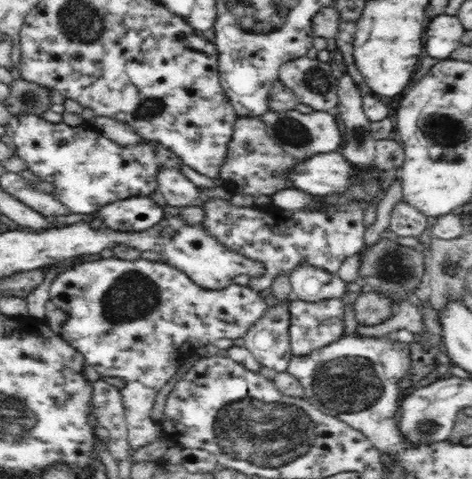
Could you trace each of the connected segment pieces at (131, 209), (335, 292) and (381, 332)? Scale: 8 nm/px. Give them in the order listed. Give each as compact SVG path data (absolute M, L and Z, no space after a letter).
M138 195L104 206L96 212L96 216L102 219L102 226L112 228L112 230L140 232L158 224L165 217L164 206L163 202L157 204L151 196Z
M308 262L298 264L289 274L289 280L294 299L316 303L326 299L349 297L346 283L337 272L326 272L324 269L308 265Z
M403 299L397 303L398 306L393 309L393 315L389 319L371 327L360 325L355 332L358 335L381 337L394 335L395 331L404 328L413 332L414 335L421 334L424 323L422 323L422 314L418 311L418 307Z

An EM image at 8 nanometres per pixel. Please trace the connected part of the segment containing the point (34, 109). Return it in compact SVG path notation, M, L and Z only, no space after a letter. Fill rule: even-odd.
M21 77L8 85L8 89L10 90L8 98L1 102L12 116L35 115L42 117L42 114L50 110L53 105L51 91L48 88Z

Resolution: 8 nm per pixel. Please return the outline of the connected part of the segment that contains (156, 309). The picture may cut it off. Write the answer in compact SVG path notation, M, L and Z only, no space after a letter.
M110 257L78 262L55 277L50 286L49 298L58 310L68 315L62 323L60 335L82 354L85 364L93 366L99 376L116 376L125 380L125 387L120 390L120 394L125 408L127 441L132 451L165 437L161 423L156 424L150 417L152 405L160 388L183 363L182 358L191 356L192 348L212 344L220 338L242 338L267 311L264 298L248 285L232 283L220 290L206 290L168 263L141 257L133 261Z

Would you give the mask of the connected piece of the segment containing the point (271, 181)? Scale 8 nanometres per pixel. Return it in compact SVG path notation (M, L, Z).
M240 117L235 123L227 158L218 174L221 185L230 192L257 197L262 194L273 195L276 191L292 186L292 181L286 174L290 174L297 160L273 141L273 138L267 134L266 127L258 117Z

